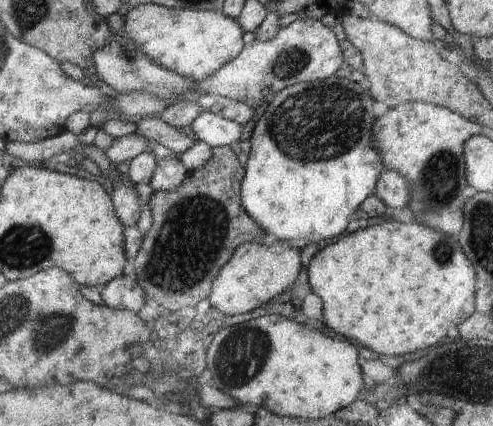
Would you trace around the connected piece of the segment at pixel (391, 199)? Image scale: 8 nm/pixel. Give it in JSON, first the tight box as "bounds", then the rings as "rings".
{"bounds":[372,170,408,209],"rings":[[[383,170],[376,178],[372,193],[390,209],[406,208],[408,184],[402,176]]]}

